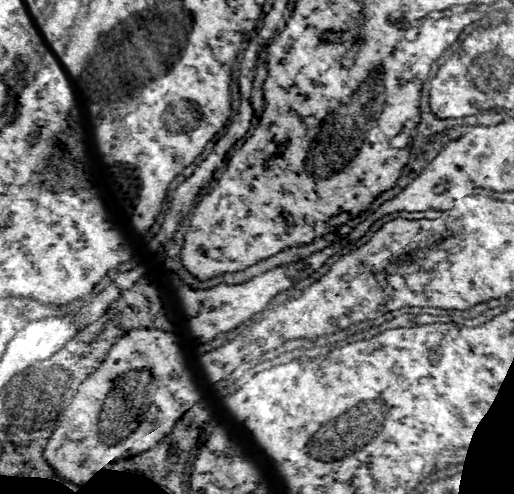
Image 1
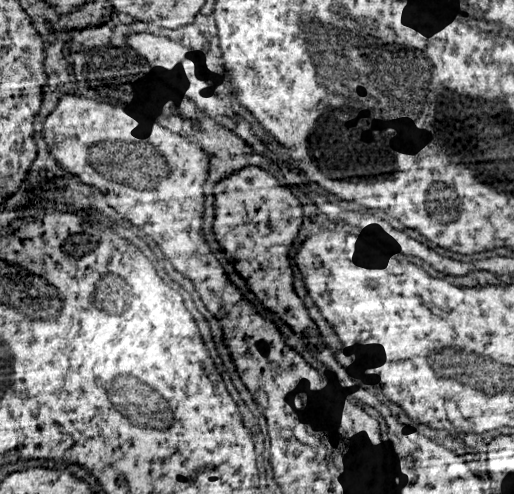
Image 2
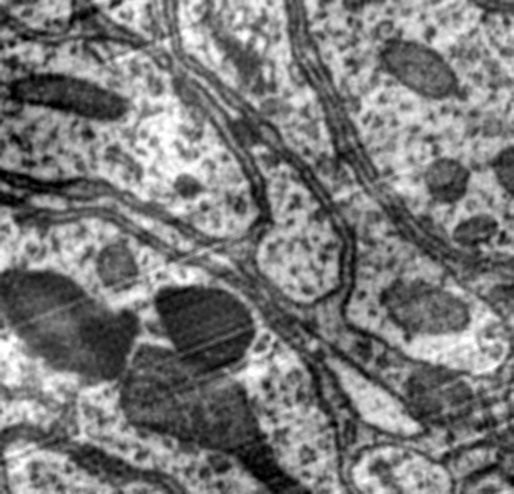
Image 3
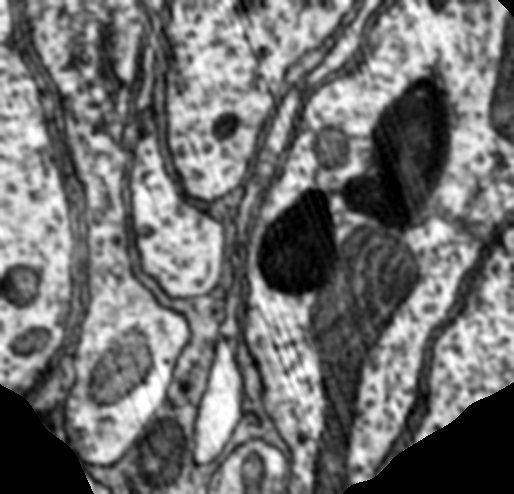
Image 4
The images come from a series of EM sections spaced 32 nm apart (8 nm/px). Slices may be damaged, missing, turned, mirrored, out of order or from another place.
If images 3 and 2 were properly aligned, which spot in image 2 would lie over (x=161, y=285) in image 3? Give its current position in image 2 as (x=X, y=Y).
(x=397, y=186)

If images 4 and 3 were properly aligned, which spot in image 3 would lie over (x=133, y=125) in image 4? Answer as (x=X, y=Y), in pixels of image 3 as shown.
(x=256, y=126)

